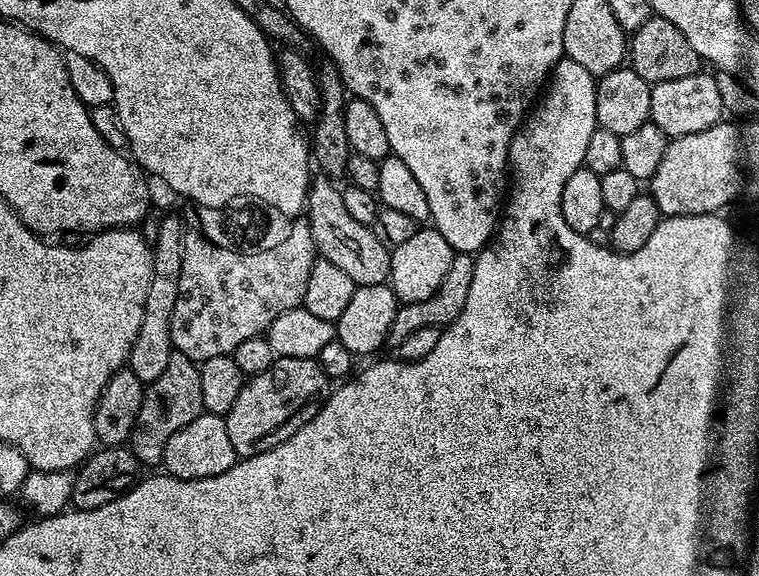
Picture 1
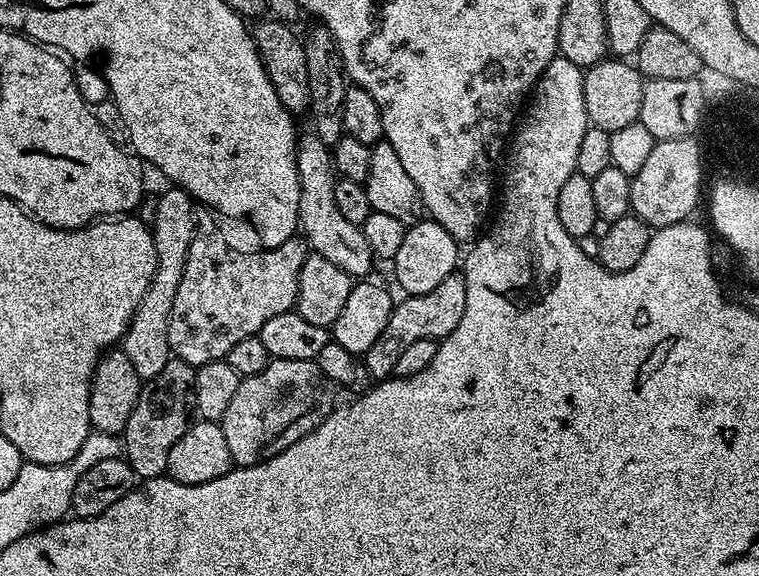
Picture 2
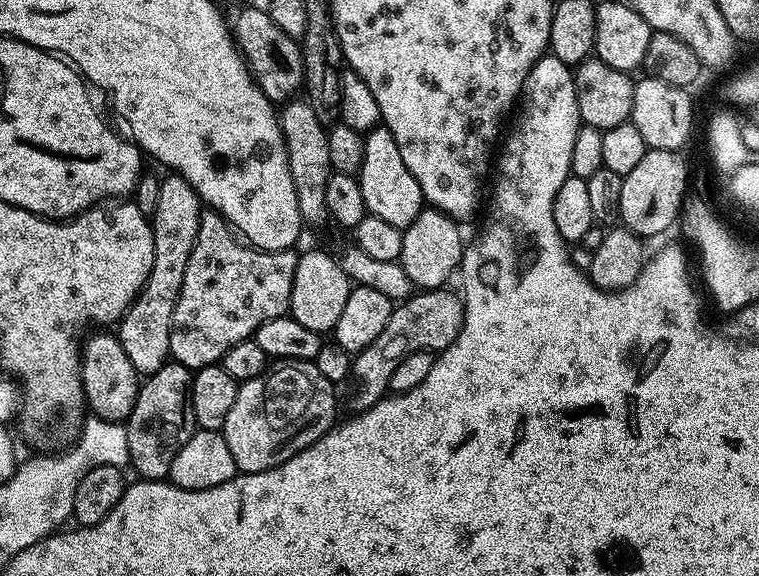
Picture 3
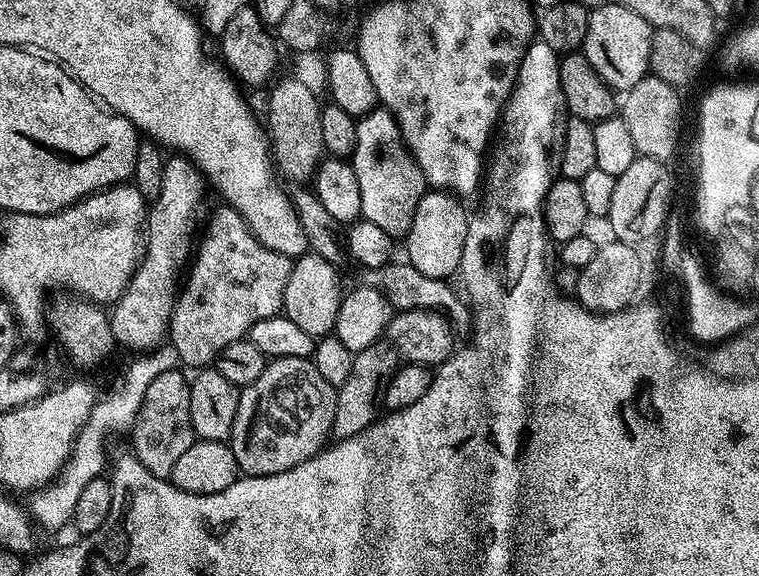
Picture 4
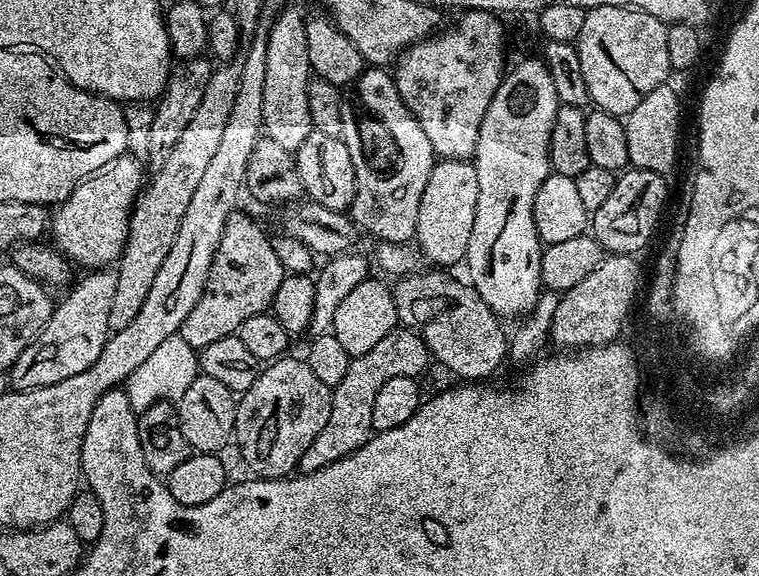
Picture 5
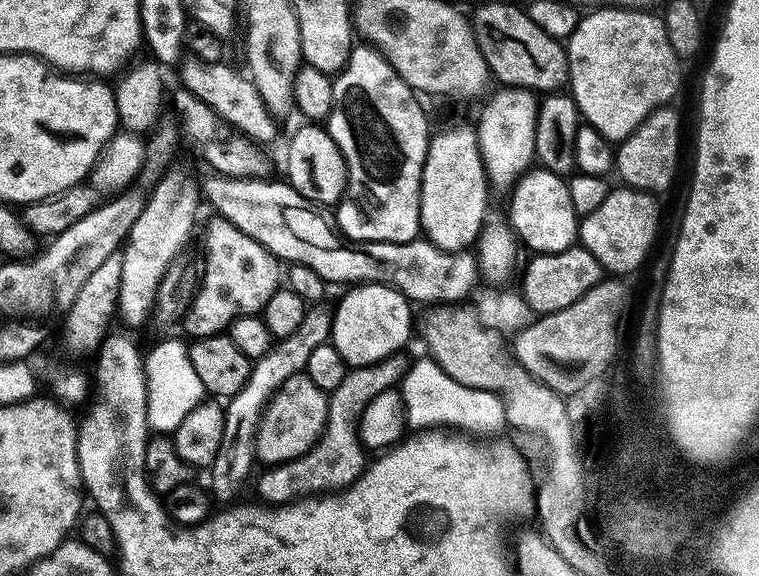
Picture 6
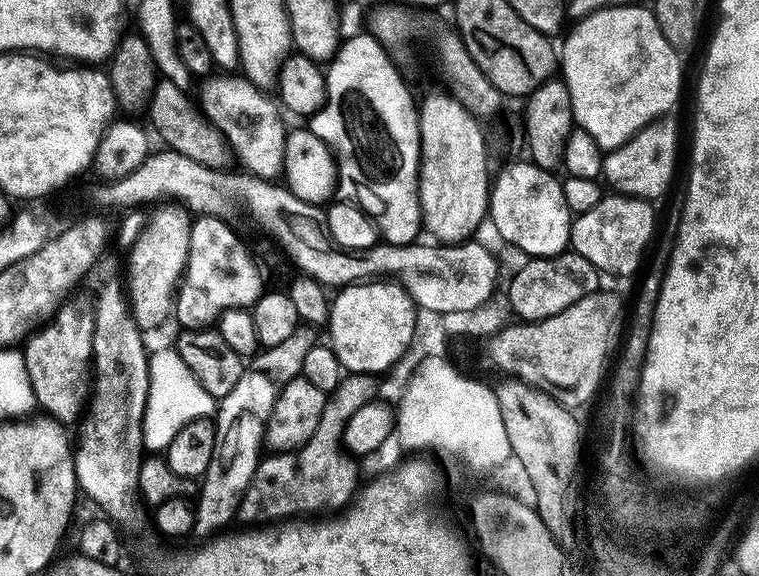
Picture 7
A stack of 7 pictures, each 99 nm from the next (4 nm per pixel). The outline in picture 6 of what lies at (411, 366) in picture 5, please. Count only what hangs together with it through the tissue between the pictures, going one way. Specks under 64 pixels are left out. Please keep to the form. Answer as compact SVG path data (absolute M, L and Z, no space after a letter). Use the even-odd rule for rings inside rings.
M404 354L387 356L384 360L370 364L367 368L349 367L346 378L338 382L338 386L328 397L328 417L324 432L316 440L315 446L306 450L296 460L287 460L285 464L277 464L264 470L260 481L256 484L256 492L261 501L272 505L284 504L295 498L303 498L309 494L322 494L327 490L338 490L356 480L366 467L366 449L360 440L360 419L362 410L380 392L388 388L396 388L408 373L409 357Z

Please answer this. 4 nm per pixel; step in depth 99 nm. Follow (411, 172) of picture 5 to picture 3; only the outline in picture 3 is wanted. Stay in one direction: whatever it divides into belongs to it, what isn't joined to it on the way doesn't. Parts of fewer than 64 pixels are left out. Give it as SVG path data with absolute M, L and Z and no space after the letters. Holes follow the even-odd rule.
M377 126L364 136L364 157L358 179L369 213L390 222L390 226L398 226L402 230L409 228L414 218L418 218L418 214L426 207L418 182L414 174L406 170L406 162L402 162L398 142L394 142L394 134L390 134L386 127Z

